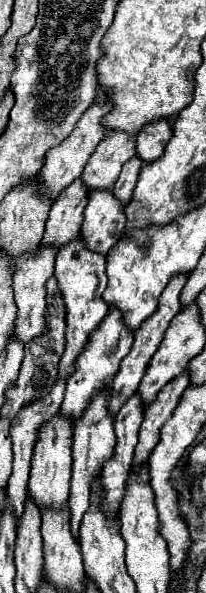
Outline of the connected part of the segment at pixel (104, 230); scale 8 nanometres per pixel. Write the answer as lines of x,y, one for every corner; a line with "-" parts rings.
102,189
102,193
90,193
80,231
88,249
106,255
120,241
122,231
124,207
116,201
114,193
108,189

